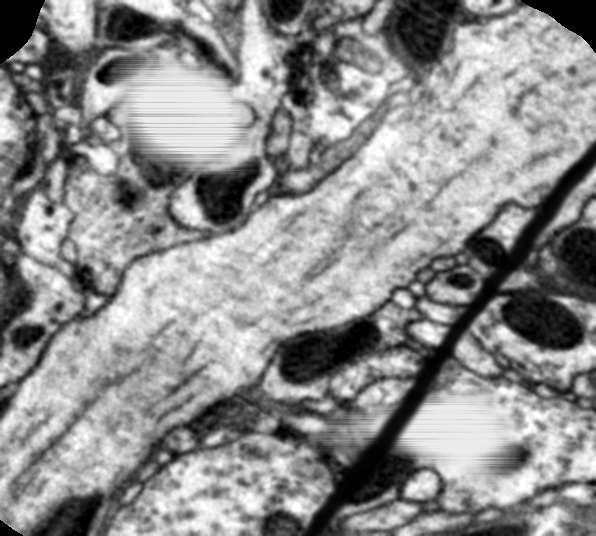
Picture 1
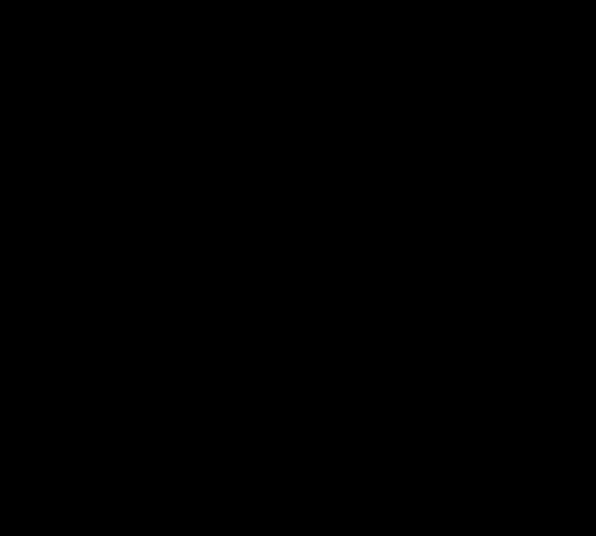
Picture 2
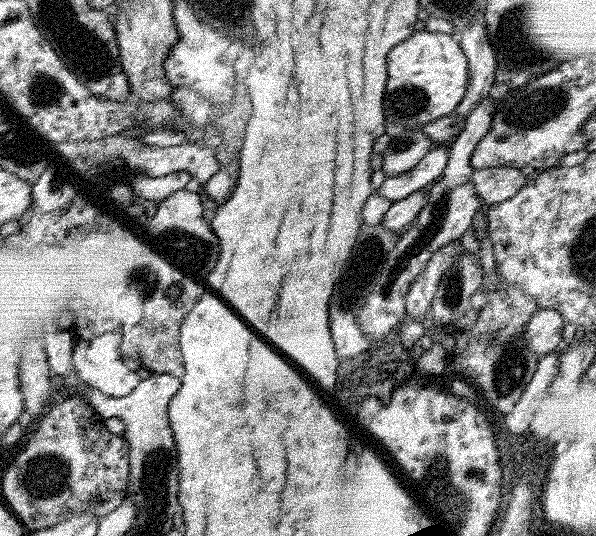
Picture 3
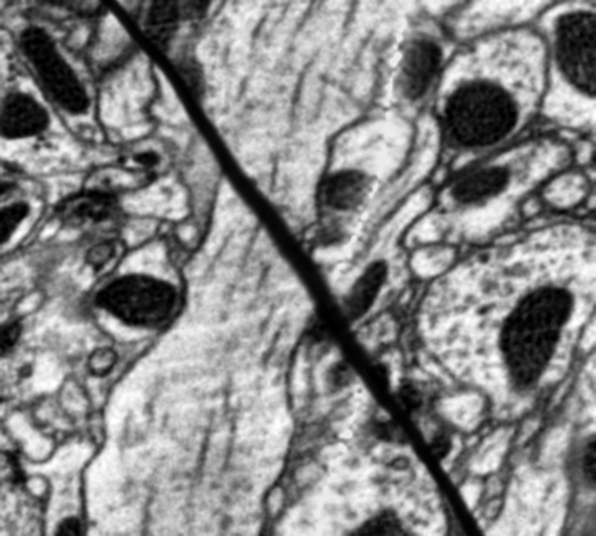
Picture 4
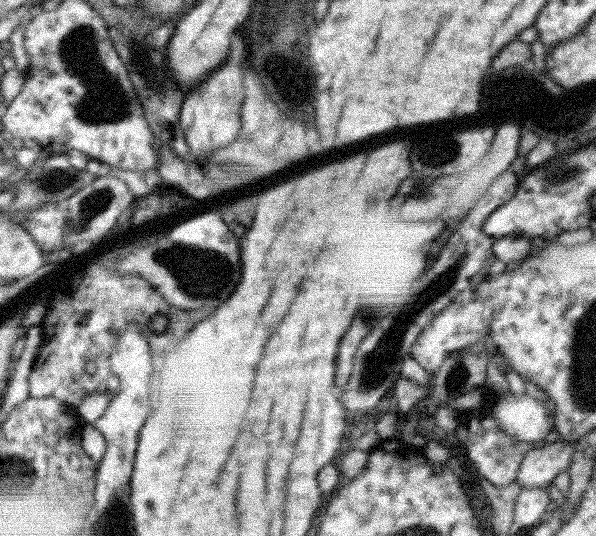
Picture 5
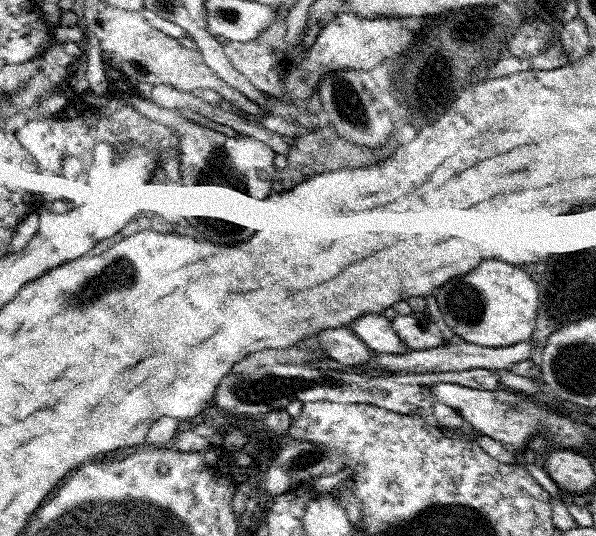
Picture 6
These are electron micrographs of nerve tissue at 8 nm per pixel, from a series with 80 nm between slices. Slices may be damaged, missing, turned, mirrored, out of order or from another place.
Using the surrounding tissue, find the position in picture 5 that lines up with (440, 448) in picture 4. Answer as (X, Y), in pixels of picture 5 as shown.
(512, 446)

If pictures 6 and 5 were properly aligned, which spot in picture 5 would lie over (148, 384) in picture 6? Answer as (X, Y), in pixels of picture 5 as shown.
(287, 455)

